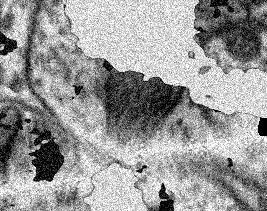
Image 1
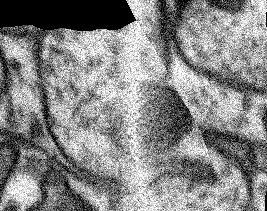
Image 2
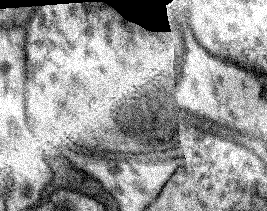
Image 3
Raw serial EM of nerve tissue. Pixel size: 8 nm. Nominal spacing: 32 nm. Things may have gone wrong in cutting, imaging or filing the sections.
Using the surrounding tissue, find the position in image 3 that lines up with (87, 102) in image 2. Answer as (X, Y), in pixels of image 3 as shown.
(73, 94)

